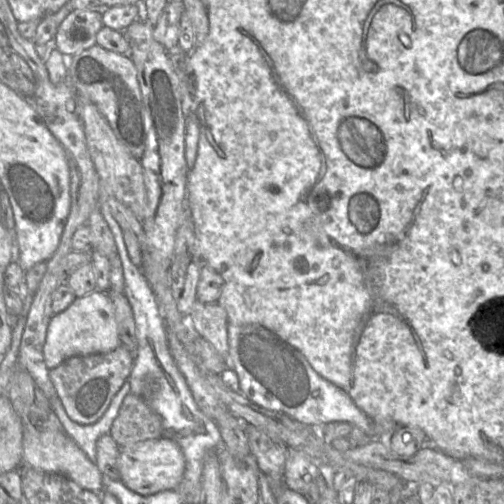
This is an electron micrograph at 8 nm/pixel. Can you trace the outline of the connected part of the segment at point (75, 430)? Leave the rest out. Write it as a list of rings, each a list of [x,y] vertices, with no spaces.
[[[129,378],[124,382],[120,390],[112,398],[105,413],[92,424],[79,424],[73,421],[66,413],[58,396],[49,399],[50,404],[63,425],[64,431],[69,435],[90,461],[96,463],[96,443],[99,437],[109,433],[112,423],[116,418],[124,397],[130,393]]]

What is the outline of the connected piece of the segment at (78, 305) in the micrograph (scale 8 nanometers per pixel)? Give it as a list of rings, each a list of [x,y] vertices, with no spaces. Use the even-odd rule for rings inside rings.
[[[96,290],[83,297],[76,297],[66,310],[52,315],[43,347],[44,361],[52,369],[71,356],[107,353],[119,345],[113,304],[107,293]]]

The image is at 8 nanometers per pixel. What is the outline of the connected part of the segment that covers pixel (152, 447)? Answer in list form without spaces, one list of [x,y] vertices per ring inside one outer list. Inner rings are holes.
[[[161,435],[120,447],[119,471],[120,480],[130,490],[148,496],[178,487],[185,472],[185,458],[175,441]]]

